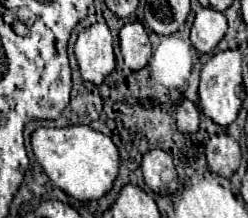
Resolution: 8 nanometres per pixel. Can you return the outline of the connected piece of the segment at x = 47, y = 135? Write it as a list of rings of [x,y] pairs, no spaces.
[[[70,125],[70,127],[40,127],[30,135],[34,155],[48,179],[60,187],[64,193],[80,199],[100,199],[114,183],[120,167],[118,149],[110,137],[100,131],[90,129],[88,125]]]

